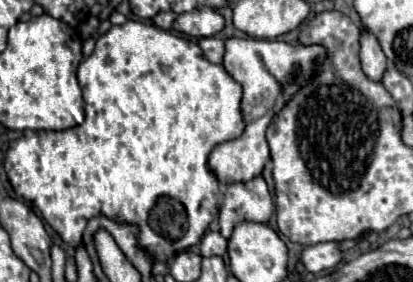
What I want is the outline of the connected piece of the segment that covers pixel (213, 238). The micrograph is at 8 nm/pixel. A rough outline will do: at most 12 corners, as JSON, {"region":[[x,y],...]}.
{"region":[[208,232],[200,242],[202,256],[224,256],[226,238]]}

